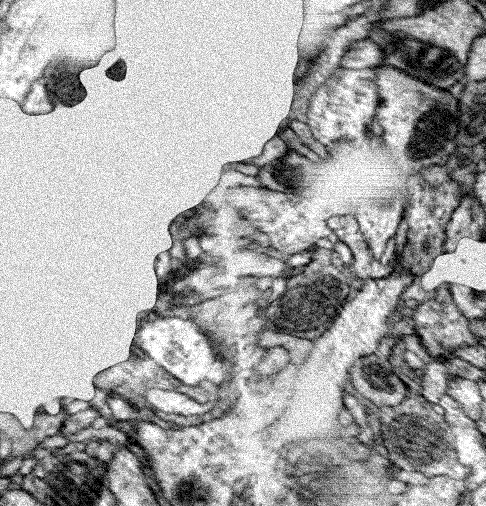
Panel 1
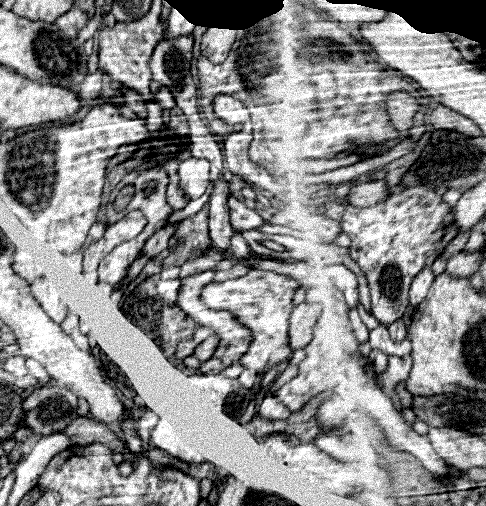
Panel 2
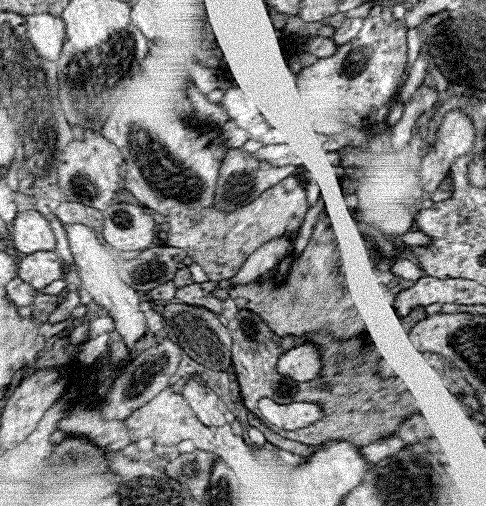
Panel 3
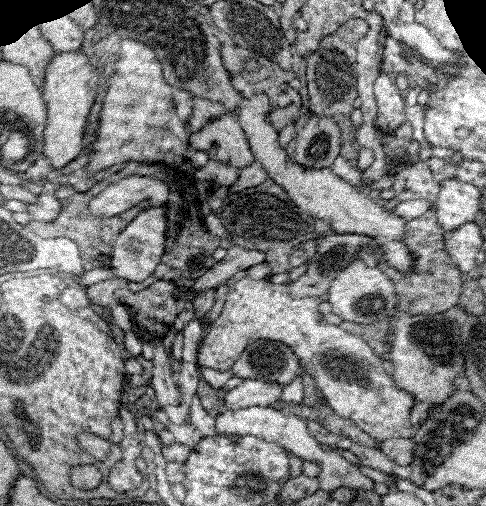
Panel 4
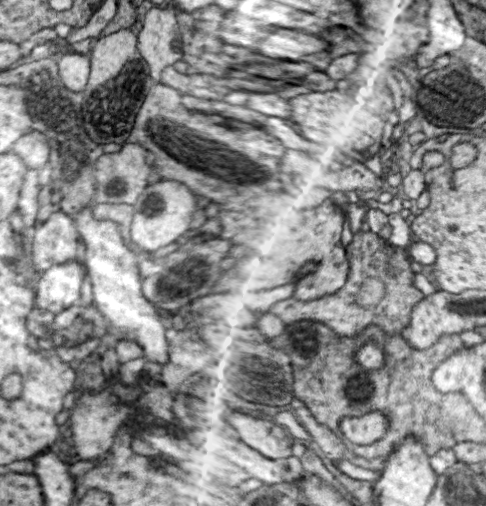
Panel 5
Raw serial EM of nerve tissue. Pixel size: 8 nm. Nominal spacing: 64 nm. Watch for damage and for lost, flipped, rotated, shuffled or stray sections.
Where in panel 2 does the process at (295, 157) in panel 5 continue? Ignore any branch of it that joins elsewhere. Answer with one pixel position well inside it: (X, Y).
(302, 317)

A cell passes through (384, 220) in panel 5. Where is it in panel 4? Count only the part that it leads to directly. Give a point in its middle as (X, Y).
(165, 390)

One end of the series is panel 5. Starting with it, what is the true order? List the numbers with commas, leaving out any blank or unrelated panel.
5, 3, 4, 1, 2

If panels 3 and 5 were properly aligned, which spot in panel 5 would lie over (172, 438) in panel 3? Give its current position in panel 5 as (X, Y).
(234, 476)

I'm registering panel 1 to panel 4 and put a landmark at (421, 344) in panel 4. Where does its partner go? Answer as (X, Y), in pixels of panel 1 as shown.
(412, 142)

